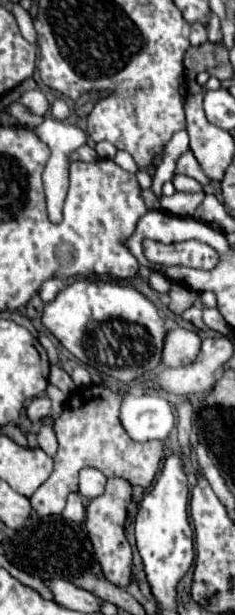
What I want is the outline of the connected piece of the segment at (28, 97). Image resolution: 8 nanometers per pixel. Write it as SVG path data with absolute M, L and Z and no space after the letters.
M30 90L30 92L24 92L20 96L20 102L26 104L34 114L40 114L44 116L48 112L48 100L46 96L40 92L40 90Z

